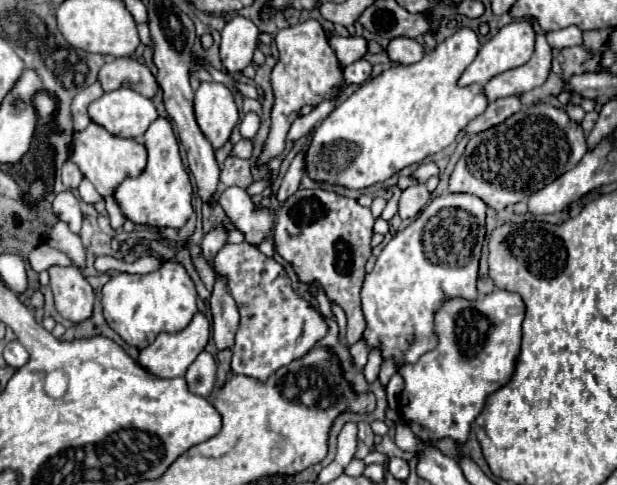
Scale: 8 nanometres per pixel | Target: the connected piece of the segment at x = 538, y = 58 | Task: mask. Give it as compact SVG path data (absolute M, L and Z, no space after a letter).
M540 34L536 36L536 50L532 58L526 64L512 68L510 72L494 76L488 84L484 84L484 96L488 98L488 102L494 102L504 96L524 94L544 84L550 72L550 62L552 62L552 48L548 46L546 38Z

